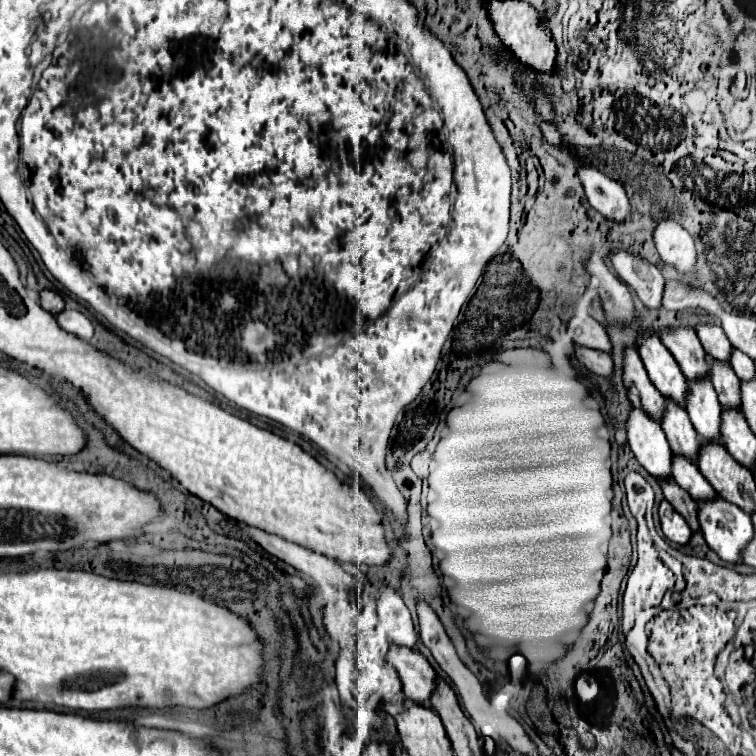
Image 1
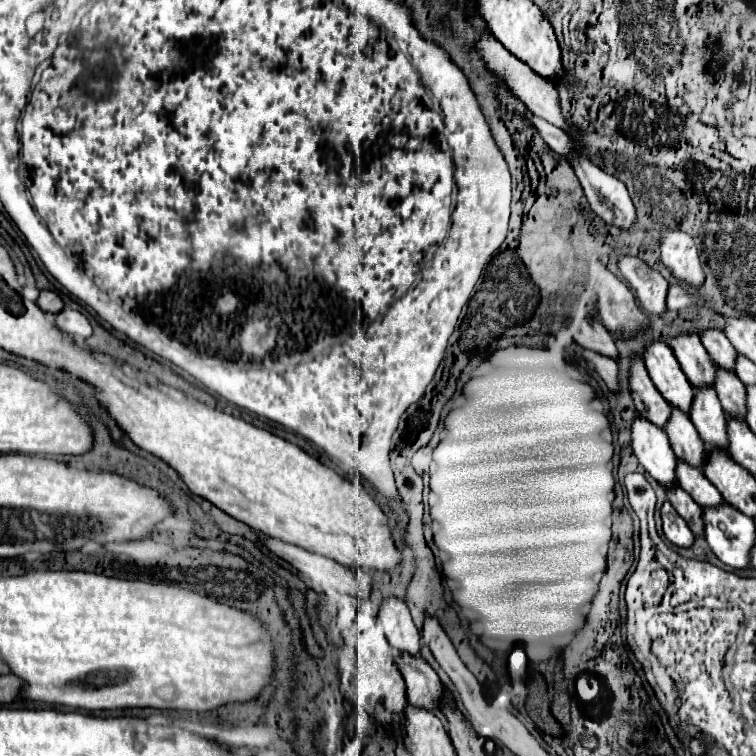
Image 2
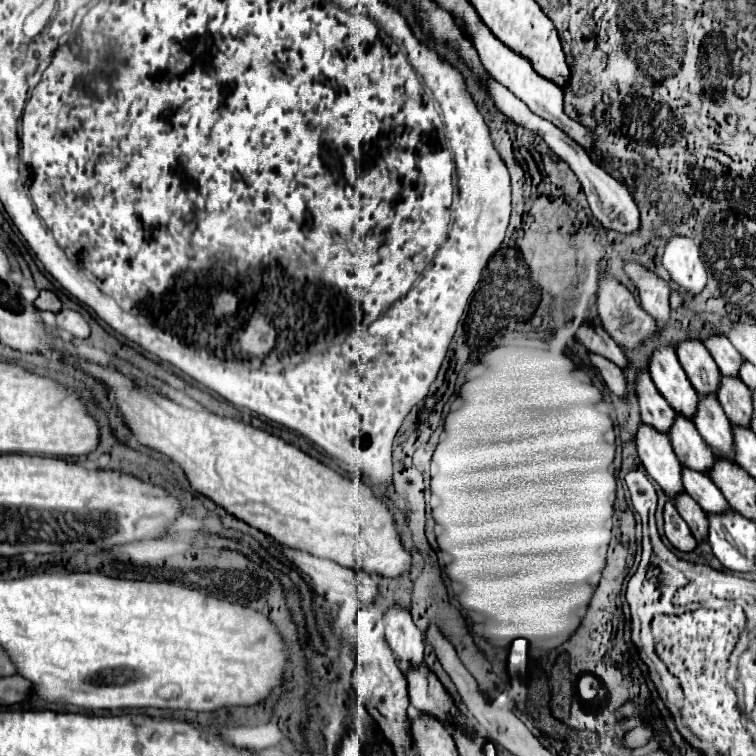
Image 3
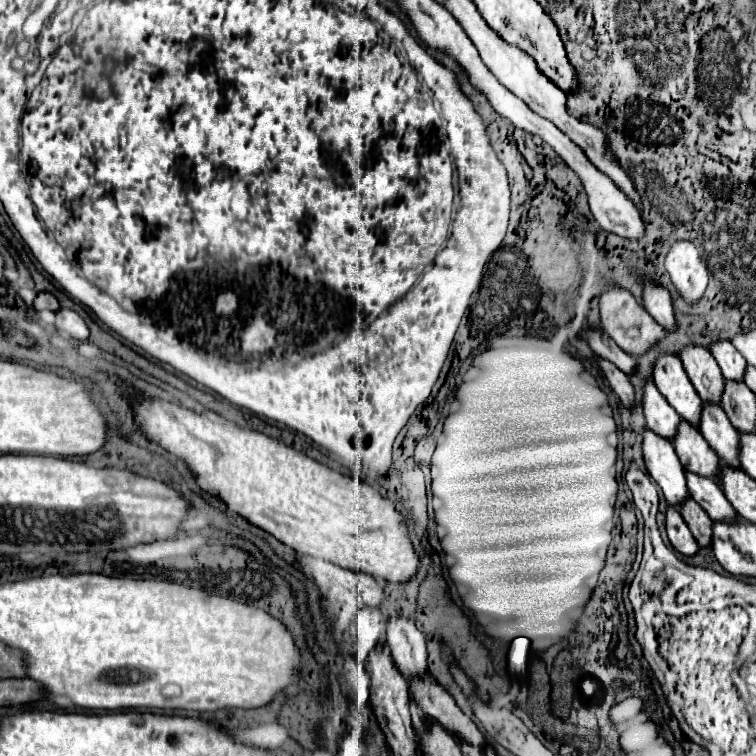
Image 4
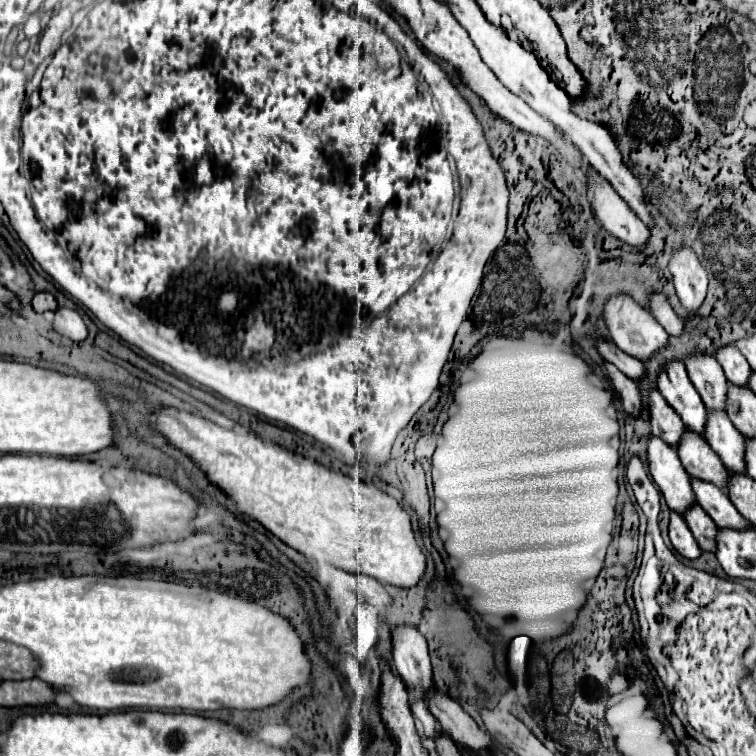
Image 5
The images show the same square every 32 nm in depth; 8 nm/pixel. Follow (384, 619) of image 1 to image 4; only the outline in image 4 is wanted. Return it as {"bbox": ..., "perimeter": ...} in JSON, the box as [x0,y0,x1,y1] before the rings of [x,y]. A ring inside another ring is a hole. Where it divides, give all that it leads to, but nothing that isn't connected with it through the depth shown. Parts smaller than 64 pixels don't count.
{"bbox":[388,618,428,682],"perimeter":[[[408,618],[388,620],[388,646],[400,674],[410,682],[422,674],[428,674],[426,638]]]}

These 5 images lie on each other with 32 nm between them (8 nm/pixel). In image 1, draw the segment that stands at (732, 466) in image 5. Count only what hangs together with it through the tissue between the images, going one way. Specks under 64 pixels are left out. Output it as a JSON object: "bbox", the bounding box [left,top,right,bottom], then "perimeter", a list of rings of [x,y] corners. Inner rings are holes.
{"bbox":[688,382,722,444],"perimeter":[[[688,382],[688,416],[702,442],[722,444],[722,406],[718,402],[712,384],[692,384]]]}

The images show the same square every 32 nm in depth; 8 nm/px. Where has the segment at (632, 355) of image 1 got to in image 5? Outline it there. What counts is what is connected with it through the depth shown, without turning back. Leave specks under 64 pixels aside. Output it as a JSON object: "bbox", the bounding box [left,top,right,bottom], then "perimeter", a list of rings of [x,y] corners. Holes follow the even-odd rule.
{"bbox":[648,390,684,448],"perimeter":[[[654,390],[648,396],[648,410],[650,410],[650,424],[652,424],[652,434],[676,448],[682,440],[684,434],[684,424],[680,416],[674,412],[674,408],[668,406],[668,402],[662,398],[658,390]]]}

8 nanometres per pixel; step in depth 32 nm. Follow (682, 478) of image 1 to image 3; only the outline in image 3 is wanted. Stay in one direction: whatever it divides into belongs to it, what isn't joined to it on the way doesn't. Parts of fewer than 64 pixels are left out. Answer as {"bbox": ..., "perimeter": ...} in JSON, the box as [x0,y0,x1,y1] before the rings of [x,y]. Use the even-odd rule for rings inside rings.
{"bbox":[682,468,730,514],"perimeter":[[[682,468],[682,476],[684,476],[684,488],[686,492],[704,508],[704,512],[708,514],[724,514],[730,508],[730,504],[726,502],[724,494],[720,492],[720,488],[704,474],[700,472],[692,472],[690,468]]]}

